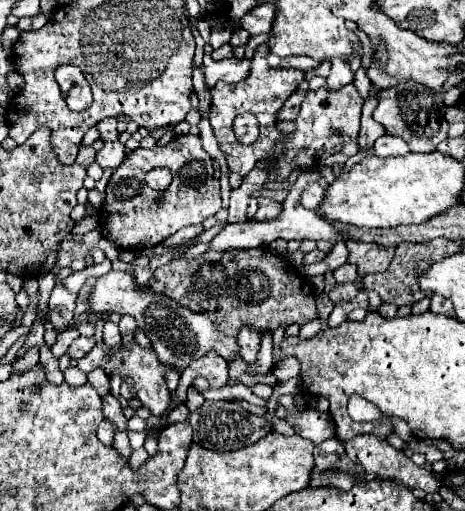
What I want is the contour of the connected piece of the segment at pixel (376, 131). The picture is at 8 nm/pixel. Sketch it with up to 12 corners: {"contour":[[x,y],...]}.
{"contour":[[372,86],[362,108],[358,152],[368,156],[374,140],[384,134],[372,118],[380,88]]}

